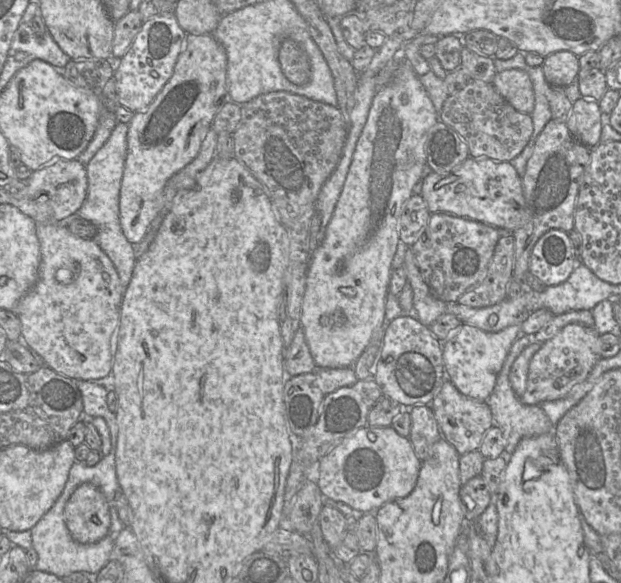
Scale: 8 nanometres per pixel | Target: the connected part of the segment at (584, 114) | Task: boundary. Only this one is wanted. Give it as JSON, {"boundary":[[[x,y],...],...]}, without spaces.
{"boundary":[[[581,98],[573,103],[566,125],[575,139],[594,148],[601,142],[604,116],[598,102]]]}

